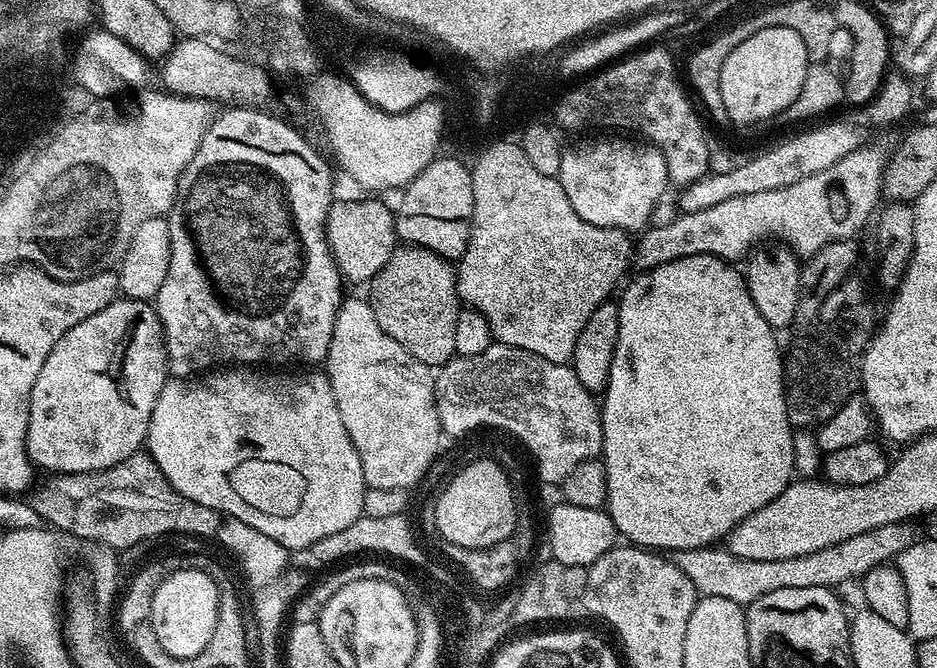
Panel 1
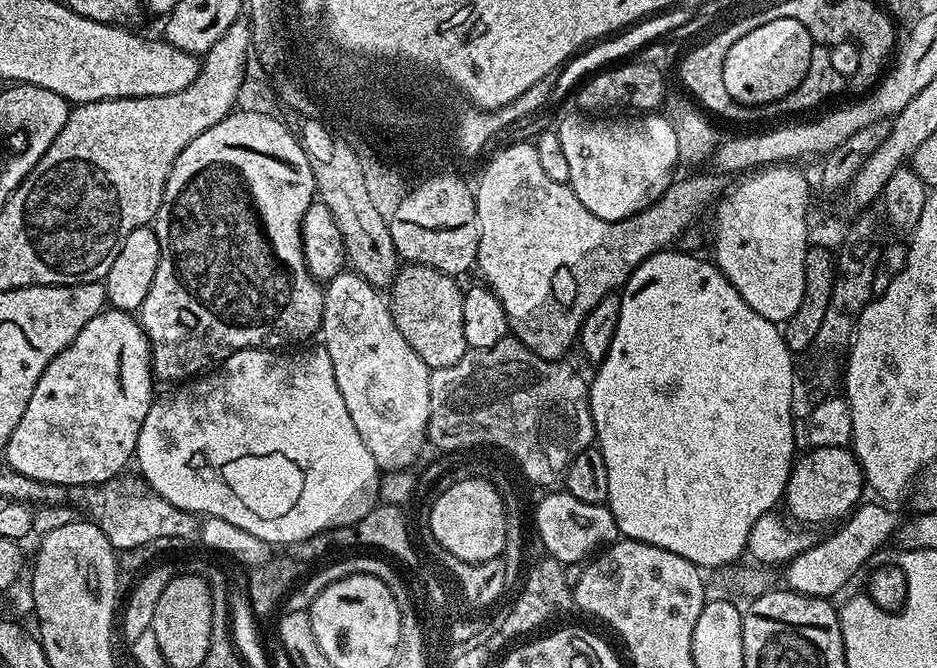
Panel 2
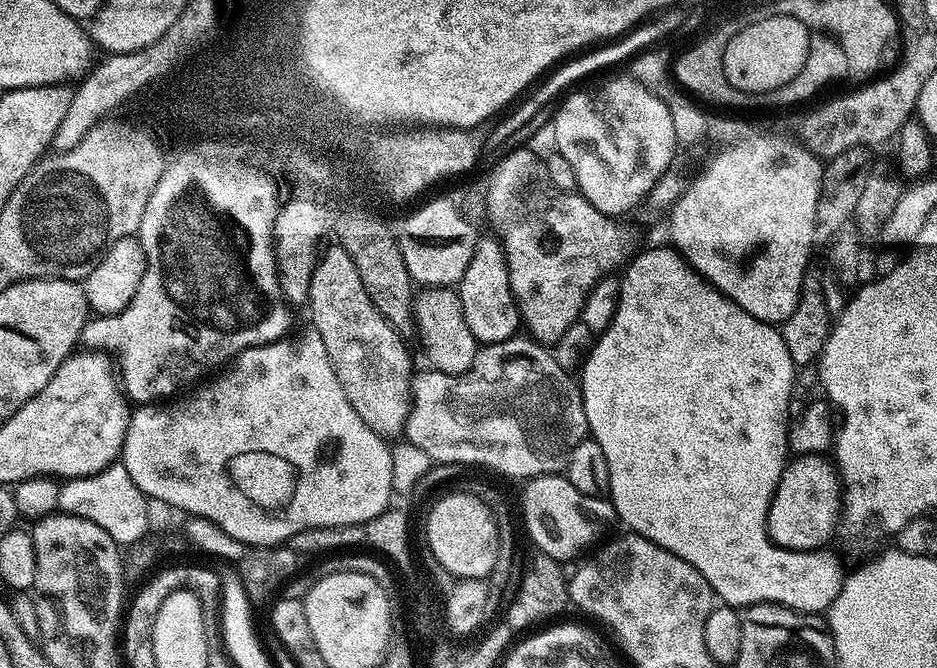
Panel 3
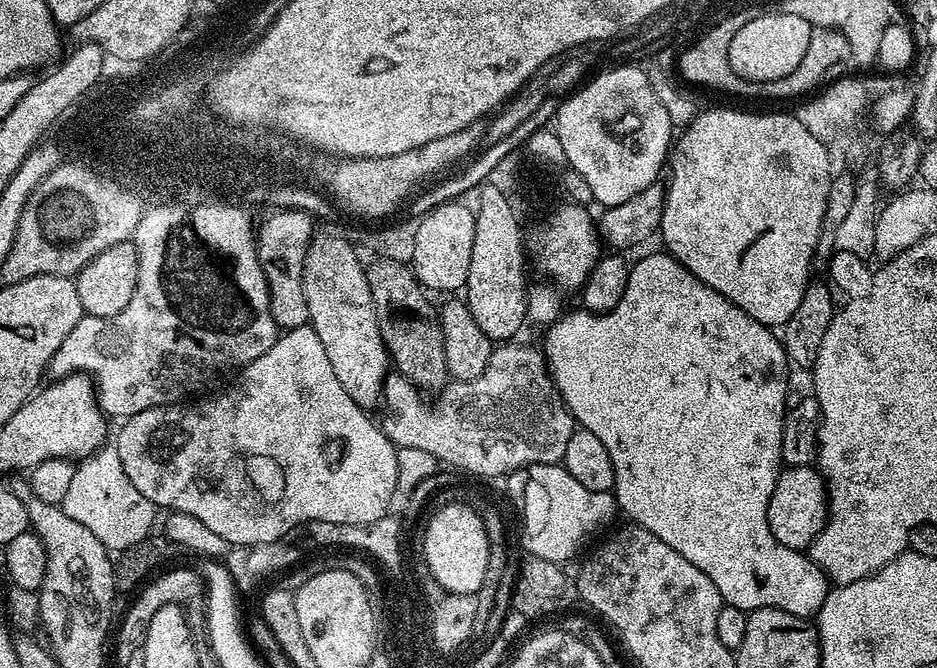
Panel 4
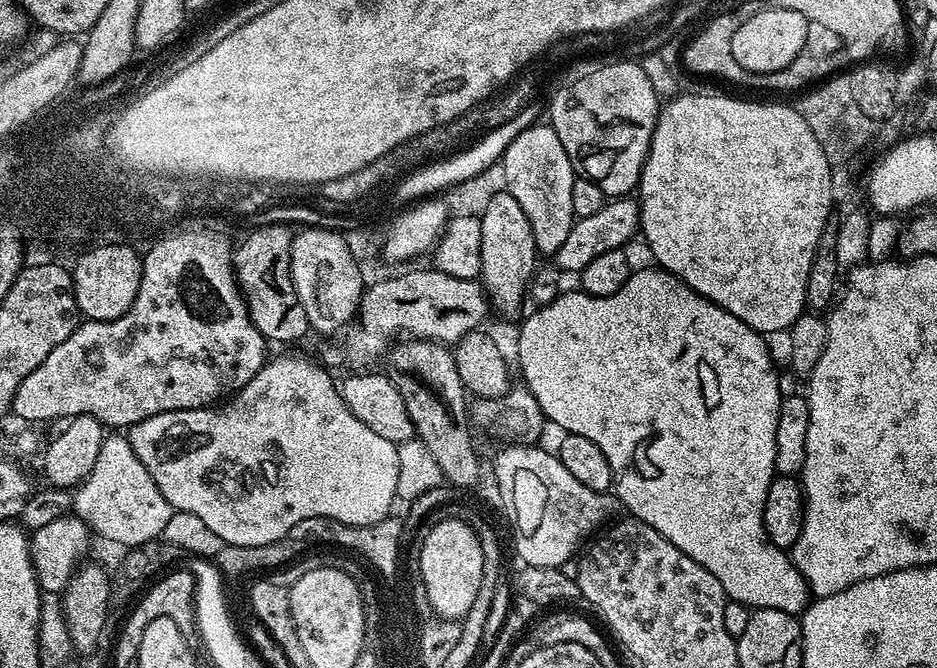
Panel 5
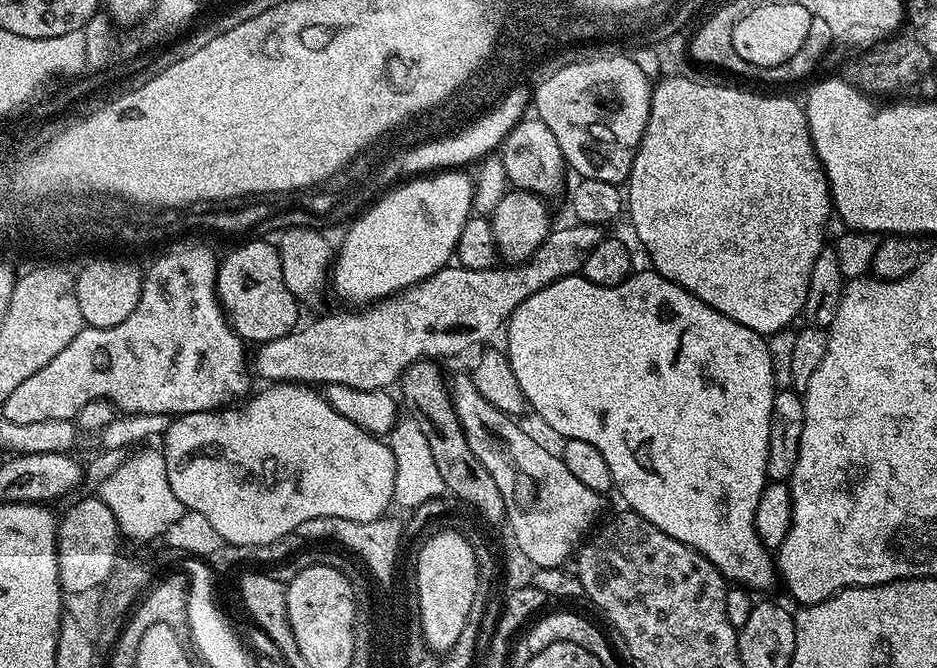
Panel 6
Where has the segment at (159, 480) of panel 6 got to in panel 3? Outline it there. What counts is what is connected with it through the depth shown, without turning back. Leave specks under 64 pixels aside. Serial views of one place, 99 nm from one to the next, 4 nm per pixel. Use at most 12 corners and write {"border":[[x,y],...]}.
{"border":[[122,462],[60,484],[58,509],[119,546],[141,540],[149,497]]}

